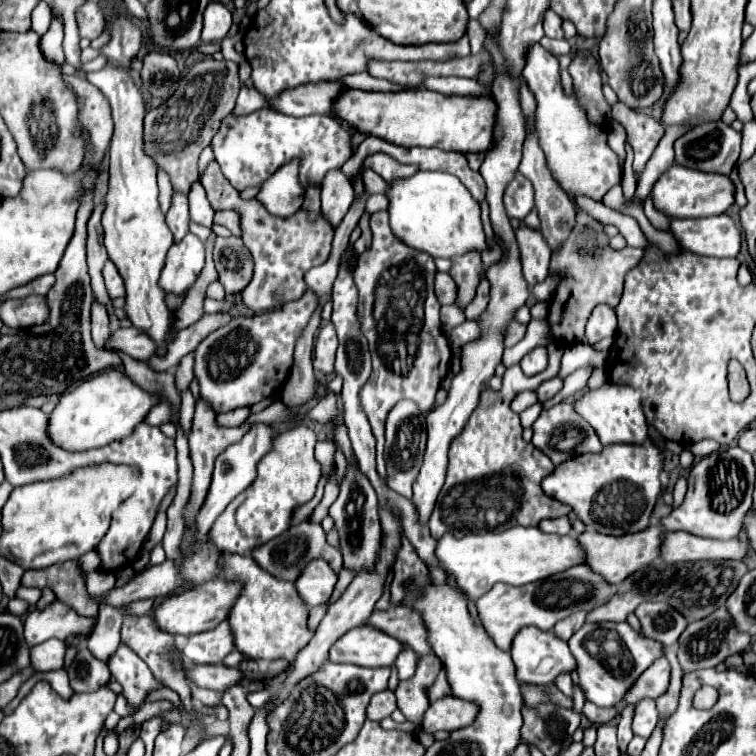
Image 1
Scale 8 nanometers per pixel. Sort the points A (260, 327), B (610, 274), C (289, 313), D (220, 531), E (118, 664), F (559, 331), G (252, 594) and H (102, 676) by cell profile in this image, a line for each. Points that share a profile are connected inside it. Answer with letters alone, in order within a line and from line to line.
A C
B F
D
E
G
H

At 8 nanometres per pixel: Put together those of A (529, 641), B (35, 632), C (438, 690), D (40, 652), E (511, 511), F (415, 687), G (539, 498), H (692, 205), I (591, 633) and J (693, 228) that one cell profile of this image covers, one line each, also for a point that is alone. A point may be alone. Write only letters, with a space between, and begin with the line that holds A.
A
B
C
D
E G
F
H
I
J

